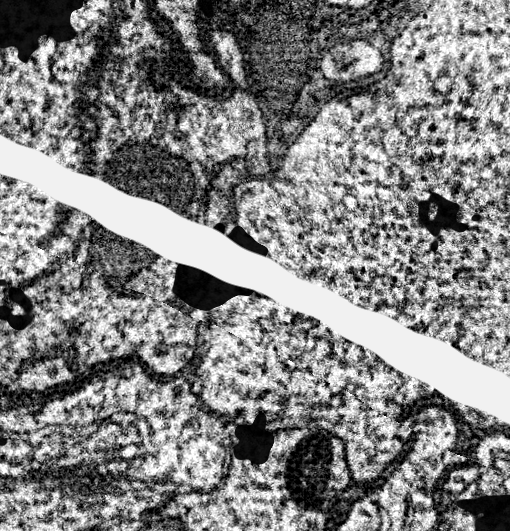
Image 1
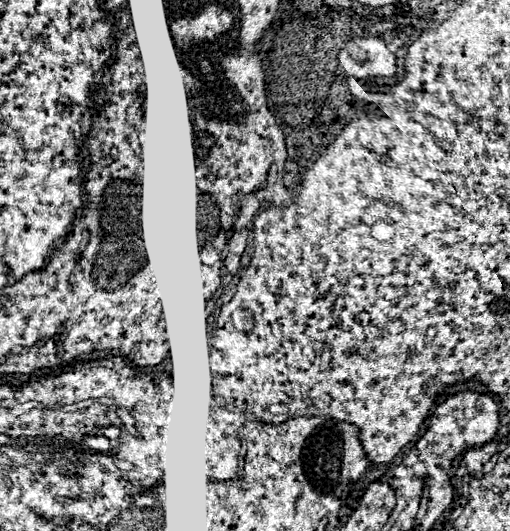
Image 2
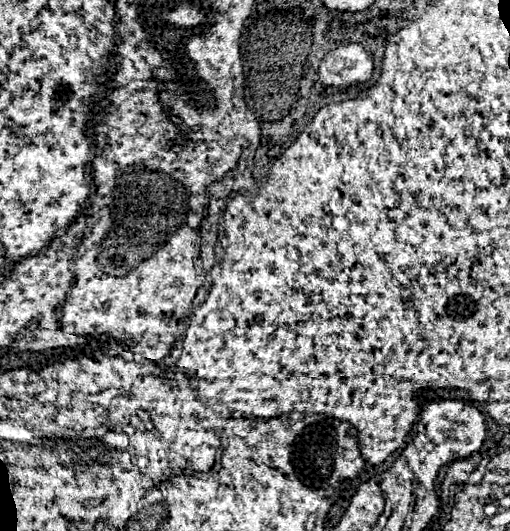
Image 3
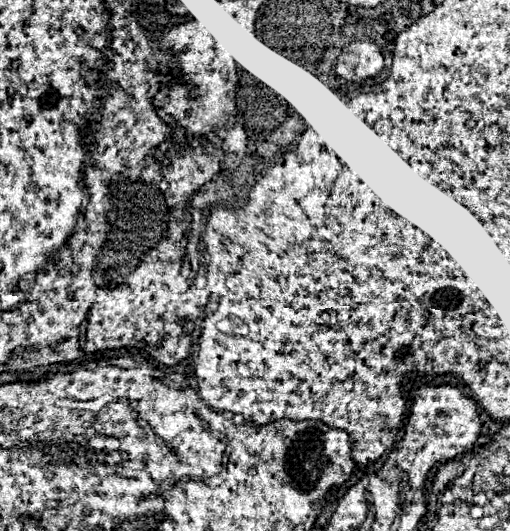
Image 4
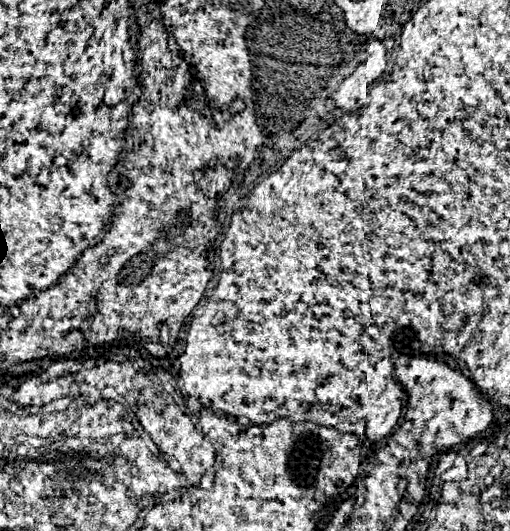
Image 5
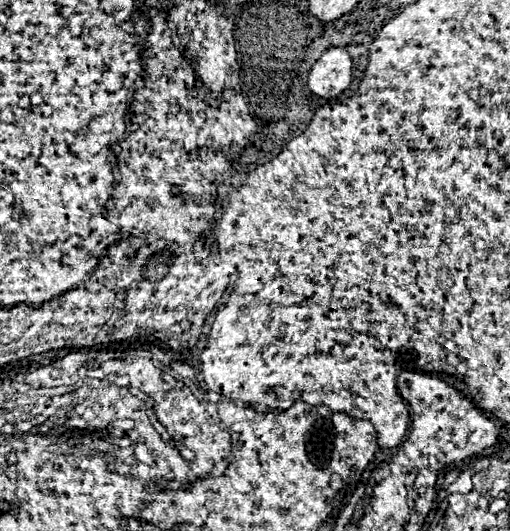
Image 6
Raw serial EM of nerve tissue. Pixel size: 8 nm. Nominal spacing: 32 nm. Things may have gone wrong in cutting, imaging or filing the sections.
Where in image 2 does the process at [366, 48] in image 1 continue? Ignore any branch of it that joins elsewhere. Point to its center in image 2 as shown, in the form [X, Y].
[368, 58]

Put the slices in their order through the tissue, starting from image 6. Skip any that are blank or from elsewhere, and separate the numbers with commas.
6, 5, 4, 3, 2, 1

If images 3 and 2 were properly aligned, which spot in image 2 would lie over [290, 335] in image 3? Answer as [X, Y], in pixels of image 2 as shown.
[308, 341]

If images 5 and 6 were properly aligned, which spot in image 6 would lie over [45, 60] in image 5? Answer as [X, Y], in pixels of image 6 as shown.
[37, 40]

